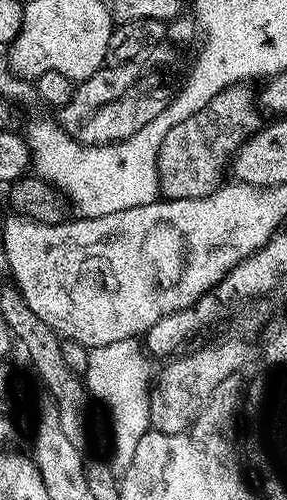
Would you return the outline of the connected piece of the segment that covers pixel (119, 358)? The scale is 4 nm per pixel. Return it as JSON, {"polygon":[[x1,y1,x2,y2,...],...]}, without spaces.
{"polygon":[[137,339,111,341,111,345,90,347,87,369,83,376,90,396,96,402,98,399,109,414,109,423,113,426,112,462,118,463,117,465,129,463,131,457,135,457,139,437,143,437,151,429,149,422,151,377,149,379,149,367,141,360,140,354,142,355,142,352,139,350]]}

